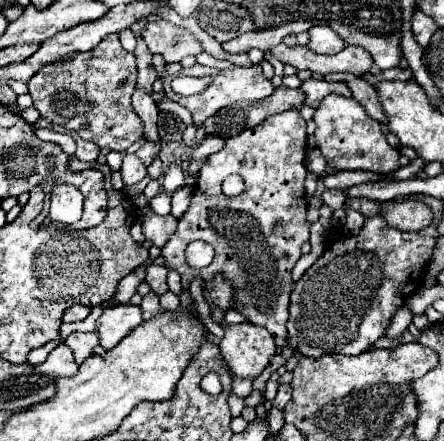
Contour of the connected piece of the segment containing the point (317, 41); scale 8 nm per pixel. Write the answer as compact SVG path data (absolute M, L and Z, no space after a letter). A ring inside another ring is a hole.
M315 25L313 29L309 29L309 35L311 35L311 41L307 47L315 53L333 55L347 47L347 43L335 31L331 31L331 27L325 27L325 25Z

